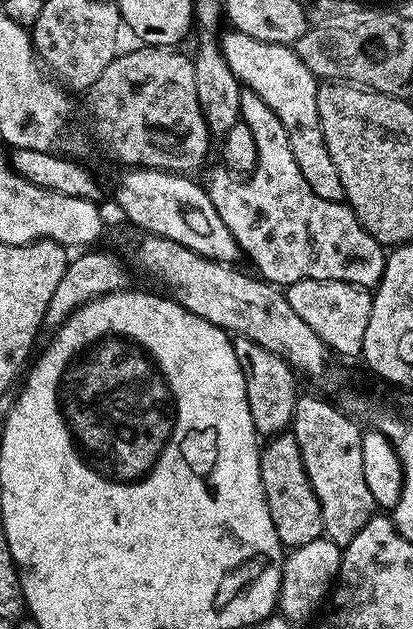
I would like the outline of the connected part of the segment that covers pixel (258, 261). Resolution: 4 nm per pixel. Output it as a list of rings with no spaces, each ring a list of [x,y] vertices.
[[[249,89],[243,90],[239,113],[241,123],[248,125],[256,141],[255,167],[245,180],[247,183],[241,183],[241,178],[230,177],[228,181],[214,179],[211,183],[207,182],[205,188],[216,205],[216,213],[220,213],[220,221],[228,225],[232,237],[238,242],[239,252],[254,262],[253,270],[266,282],[282,289],[305,279],[344,281],[367,289],[377,287],[386,268],[384,247],[361,227],[353,209],[345,202],[333,203],[312,193],[312,185],[304,181],[304,173],[300,173],[300,165],[296,165],[296,157],[280,117],[276,117],[276,113],[264,105],[259,95]]]

